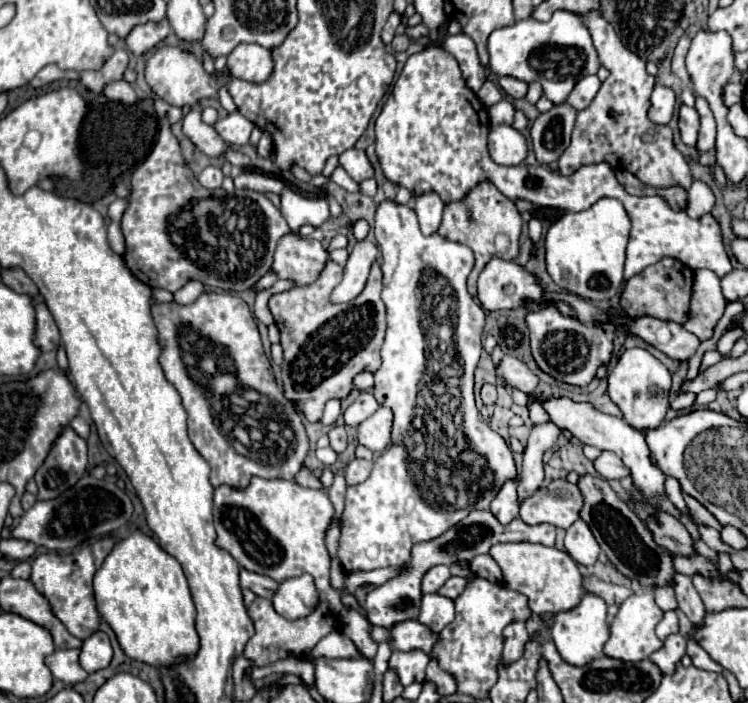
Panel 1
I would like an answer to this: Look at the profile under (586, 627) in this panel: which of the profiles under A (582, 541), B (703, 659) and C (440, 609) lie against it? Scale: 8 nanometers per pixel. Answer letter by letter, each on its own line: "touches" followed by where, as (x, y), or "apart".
A: apart
B: apart
C: apart

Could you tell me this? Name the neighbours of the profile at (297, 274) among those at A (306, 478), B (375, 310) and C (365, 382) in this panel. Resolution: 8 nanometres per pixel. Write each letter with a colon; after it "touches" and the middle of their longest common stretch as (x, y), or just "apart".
A: apart
B: touches (315, 278)
C: apart

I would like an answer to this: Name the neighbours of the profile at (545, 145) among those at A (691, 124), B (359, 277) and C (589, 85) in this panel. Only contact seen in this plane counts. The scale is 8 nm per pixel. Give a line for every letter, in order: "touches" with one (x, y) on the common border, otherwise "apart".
A: apart
B: apart
C: touches (571, 106)

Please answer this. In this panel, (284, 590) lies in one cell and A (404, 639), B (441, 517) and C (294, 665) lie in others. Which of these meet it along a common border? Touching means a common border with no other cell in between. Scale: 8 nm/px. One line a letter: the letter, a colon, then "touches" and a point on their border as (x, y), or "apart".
A: apart
B: apart
C: apart

